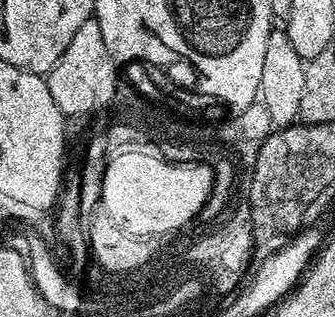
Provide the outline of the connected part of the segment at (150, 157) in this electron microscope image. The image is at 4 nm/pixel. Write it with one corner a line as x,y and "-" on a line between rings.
133,151
116,156
107,165
107,172
103,176
101,202
107,206
107,211
118,224
125,222
125,226
129,226
129,231
148,232
150,228
178,226
185,218
195,218
202,210
203,200
213,191
213,181
213,167
209,164
177,165
174,162
166,162
153,152
144,154

